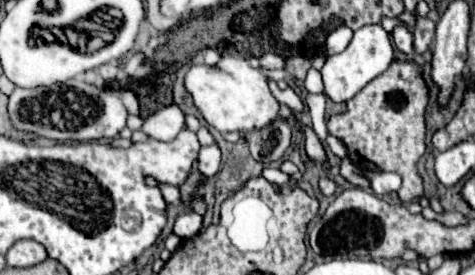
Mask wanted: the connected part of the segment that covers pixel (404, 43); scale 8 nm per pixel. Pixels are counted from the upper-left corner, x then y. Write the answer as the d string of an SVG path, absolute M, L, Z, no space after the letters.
M399 24L393 30L393 42L395 42L397 50L401 50L403 54L411 54L413 52L413 36L409 34L409 30L403 24Z

